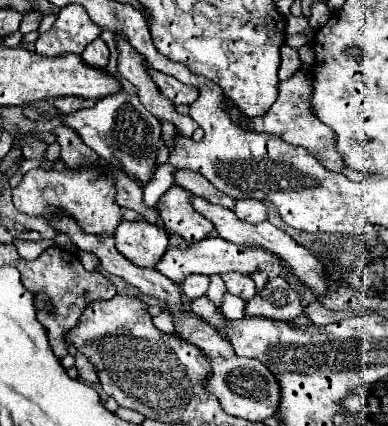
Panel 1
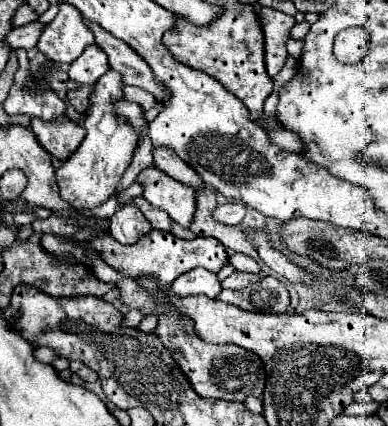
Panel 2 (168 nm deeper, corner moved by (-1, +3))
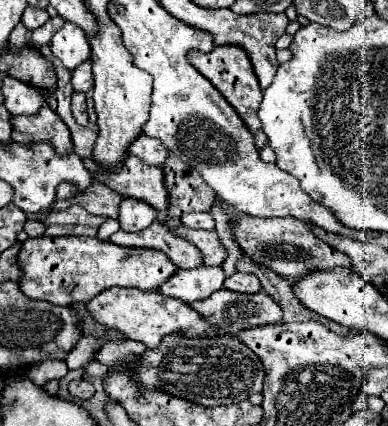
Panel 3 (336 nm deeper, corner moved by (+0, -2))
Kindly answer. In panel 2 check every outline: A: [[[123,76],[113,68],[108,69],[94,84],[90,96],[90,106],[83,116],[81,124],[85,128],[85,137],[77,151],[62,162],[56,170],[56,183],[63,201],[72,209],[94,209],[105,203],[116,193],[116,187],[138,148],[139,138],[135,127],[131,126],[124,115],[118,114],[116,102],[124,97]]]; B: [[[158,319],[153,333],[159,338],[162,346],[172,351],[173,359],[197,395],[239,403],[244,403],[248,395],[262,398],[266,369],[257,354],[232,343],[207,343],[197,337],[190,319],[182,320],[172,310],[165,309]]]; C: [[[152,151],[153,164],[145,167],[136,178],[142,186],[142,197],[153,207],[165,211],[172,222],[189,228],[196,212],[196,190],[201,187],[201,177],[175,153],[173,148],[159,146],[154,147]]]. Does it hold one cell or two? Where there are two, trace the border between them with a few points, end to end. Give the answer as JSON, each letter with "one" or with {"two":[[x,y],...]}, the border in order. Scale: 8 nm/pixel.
{"A":"one","B":"one","C":{"two":[[153,164],[170,176],[196,189]]}}

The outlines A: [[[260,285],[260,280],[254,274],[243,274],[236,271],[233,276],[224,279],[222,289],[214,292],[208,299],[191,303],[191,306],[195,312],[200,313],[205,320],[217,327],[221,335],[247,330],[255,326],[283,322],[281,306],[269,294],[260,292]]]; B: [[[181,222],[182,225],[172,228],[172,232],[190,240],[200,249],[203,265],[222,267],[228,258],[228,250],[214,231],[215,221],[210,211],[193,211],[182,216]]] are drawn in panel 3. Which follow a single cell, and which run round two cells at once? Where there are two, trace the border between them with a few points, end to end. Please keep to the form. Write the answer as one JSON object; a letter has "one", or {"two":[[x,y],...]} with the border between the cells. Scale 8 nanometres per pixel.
{"A":{"two":[[223,288],[246,293],[259,292]]},"B":{"two":[[182,225],[200,230],[213,230]]}}

